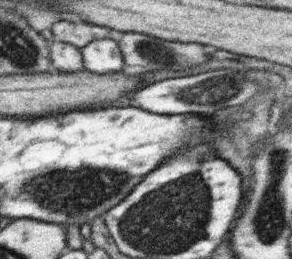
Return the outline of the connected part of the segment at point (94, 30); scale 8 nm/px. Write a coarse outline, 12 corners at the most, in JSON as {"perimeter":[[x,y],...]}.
{"perimeter":[[61,20],[53,25],[58,41],[81,49],[110,37],[111,28]]}

